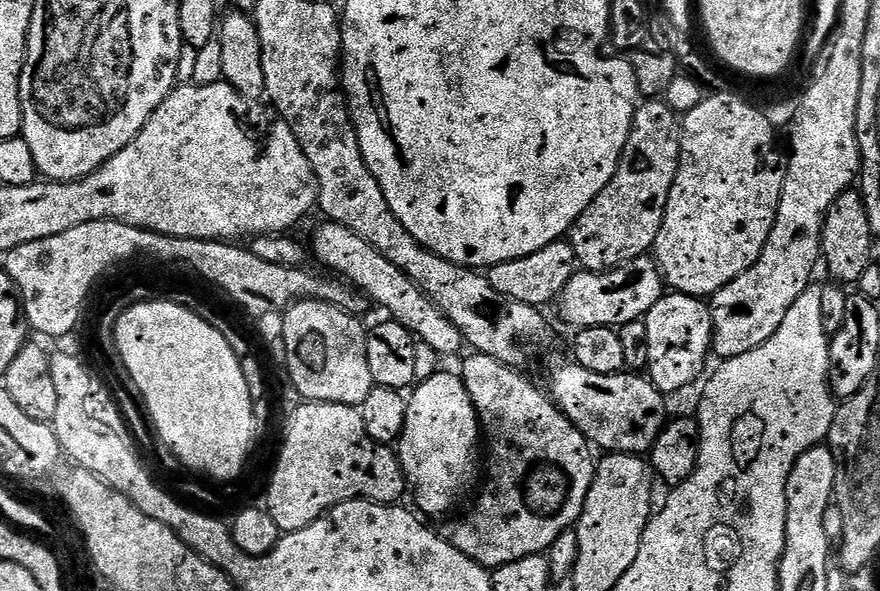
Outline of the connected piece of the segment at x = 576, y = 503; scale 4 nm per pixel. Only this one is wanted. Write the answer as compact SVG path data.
M472 354L469 355L469 357L469 360L464 364L462 379L476 407L476 417L480 420L480 427L483 435L486 437L486 448L488 444L488 485L481 490L480 497L477 498L476 505L469 510L468 516L462 517L461 520L454 521L453 524L446 525L445 528L442 528L442 535L445 540L450 542L450 546L462 550L462 554L466 554L474 562L478 562L484 568L491 570L493 568L506 566L510 562L518 562L518 558L538 556L547 553L552 543L554 543L562 533L575 529L576 521L579 520L580 515L584 513L586 494L592 485L592 477L596 475L596 464L594 463L594 459L592 460L593 449L590 447L588 437L581 434L581 432L564 417L564 413L556 407L545 389L543 392L542 389L535 388L535 386L523 376L523 371L498 362L498 358L490 358L489 356L482 356L479 354Z

